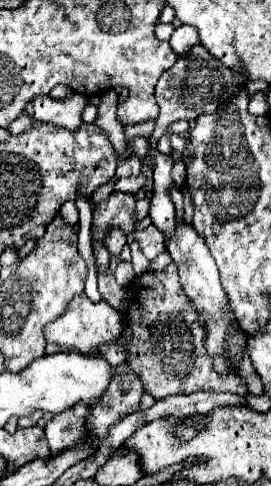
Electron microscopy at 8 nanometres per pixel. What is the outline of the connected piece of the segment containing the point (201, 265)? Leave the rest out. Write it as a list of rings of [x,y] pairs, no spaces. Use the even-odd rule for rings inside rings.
[[[177,222],[175,232],[173,232],[173,242],[169,242],[167,252],[171,254],[173,262],[179,266],[179,276],[181,284],[187,292],[187,296],[193,300],[195,308],[201,310],[205,324],[207,324],[207,352],[215,358],[215,368],[217,372],[227,372],[229,370],[229,358],[227,358],[227,348],[223,346],[225,342],[225,332],[231,328],[229,320],[233,318],[233,310],[229,308],[229,298],[225,296],[225,290],[219,282],[219,272],[213,262],[213,256],[209,254],[209,248],[205,246],[203,238],[193,230],[191,224],[187,222]]]

